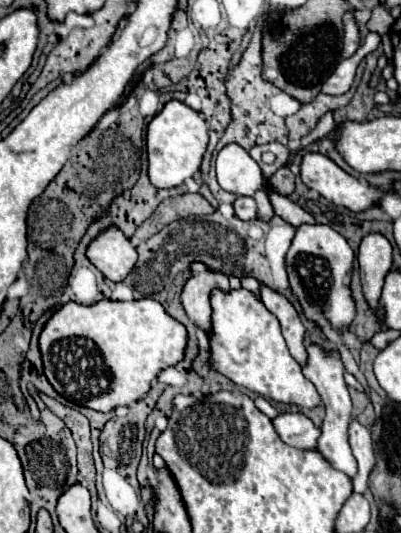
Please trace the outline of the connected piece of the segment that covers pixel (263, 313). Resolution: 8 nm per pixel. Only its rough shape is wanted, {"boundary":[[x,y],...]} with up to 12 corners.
{"boundary":[[250,291],[212,295],[212,365],[278,403],[322,403]]}

